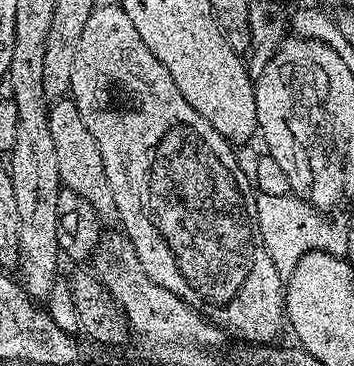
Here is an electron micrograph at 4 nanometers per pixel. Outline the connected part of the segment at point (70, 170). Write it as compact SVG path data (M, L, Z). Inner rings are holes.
M71 97L56 100L50 106L49 128L51 137L55 140L55 158L59 165L62 184L68 190L79 193L79 197L87 197L87 201L91 201L95 213L101 218L102 224L116 224L118 217L115 193L111 193L111 181L107 181L107 169L103 169L99 145L95 145L95 137L91 137L91 129L87 129L87 121L83 121L83 113L79 113Z

